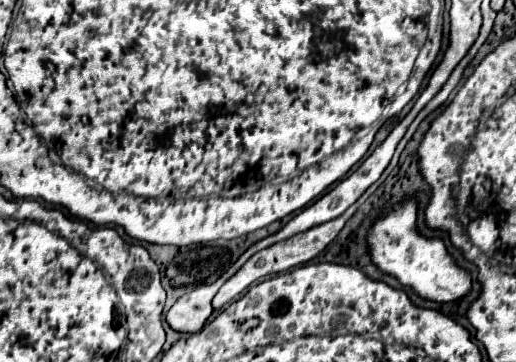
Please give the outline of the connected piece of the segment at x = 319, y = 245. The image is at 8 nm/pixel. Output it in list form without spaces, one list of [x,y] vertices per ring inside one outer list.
[[[351,206],[347,212],[343,212],[341,216],[337,216],[337,218],[333,218],[333,220],[329,220],[329,222],[325,222],[325,224],[321,224],[321,226],[315,226],[315,228],[307,230],[305,234],[295,234],[293,238],[287,238],[287,240],[283,240],[283,242],[277,242],[277,244],[273,244],[273,246],[269,246],[269,248],[265,248],[265,250],[253,254],[253,256],[237,270],[237,274],[231,276],[231,278],[219,288],[219,292],[217,292],[215,298],[213,298],[213,306],[219,310],[219,308],[223,308],[227,302],[231,302],[235,296],[239,296],[245,288],[249,288],[253,282],[257,282],[259,278],[269,276],[269,274],[287,272],[289,268],[301,266],[301,264],[309,262],[311,258],[315,258],[315,256],[317,256],[319,252],[323,252],[323,250],[327,248],[327,244],[339,234],[339,230],[341,230],[341,228],[345,226],[345,222],[353,216],[353,212],[355,212],[355,206]]]

